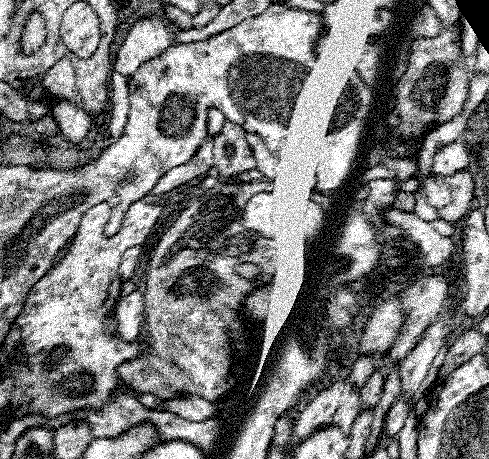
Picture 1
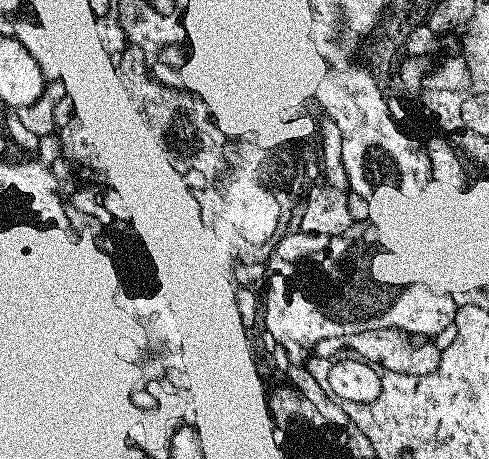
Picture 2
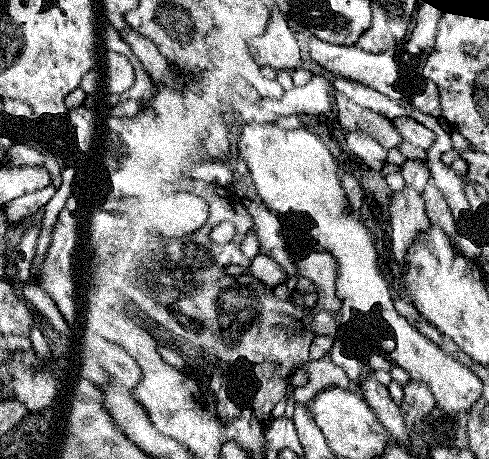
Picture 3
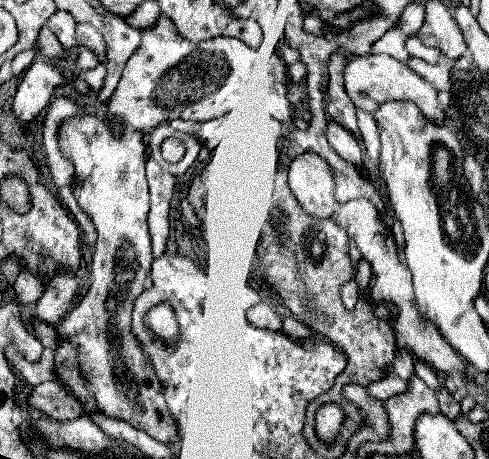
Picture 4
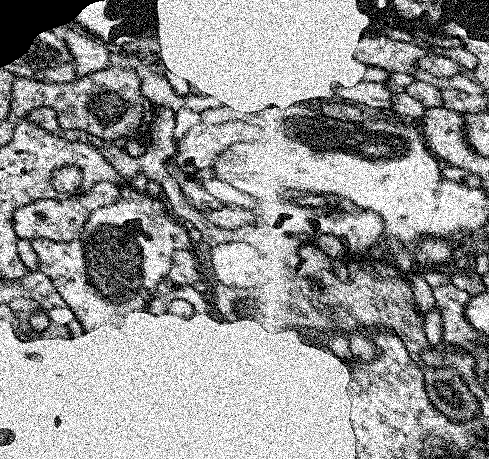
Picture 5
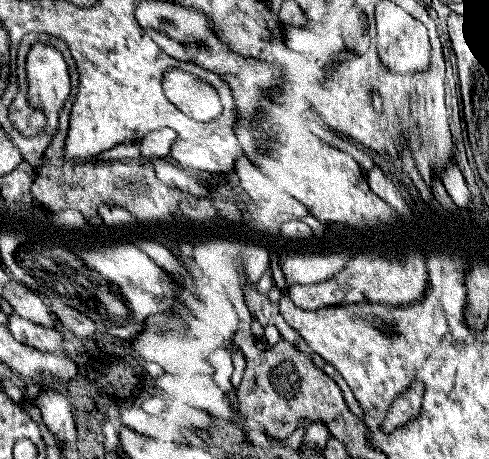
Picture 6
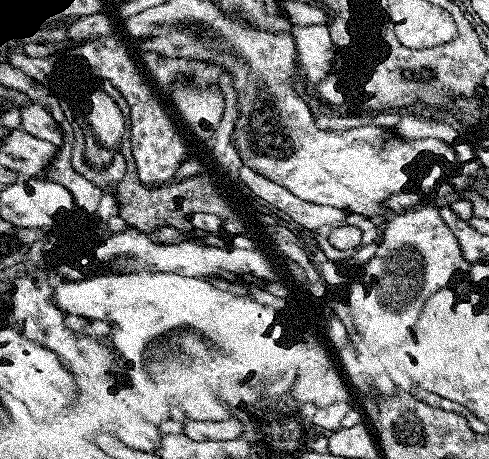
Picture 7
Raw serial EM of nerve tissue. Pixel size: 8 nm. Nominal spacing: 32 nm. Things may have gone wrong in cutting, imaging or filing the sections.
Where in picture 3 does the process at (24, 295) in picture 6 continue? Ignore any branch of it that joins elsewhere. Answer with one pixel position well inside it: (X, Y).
(374, 155)

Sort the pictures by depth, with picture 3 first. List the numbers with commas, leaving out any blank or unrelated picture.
3, 2, 1, 5, 4, 7, 6

